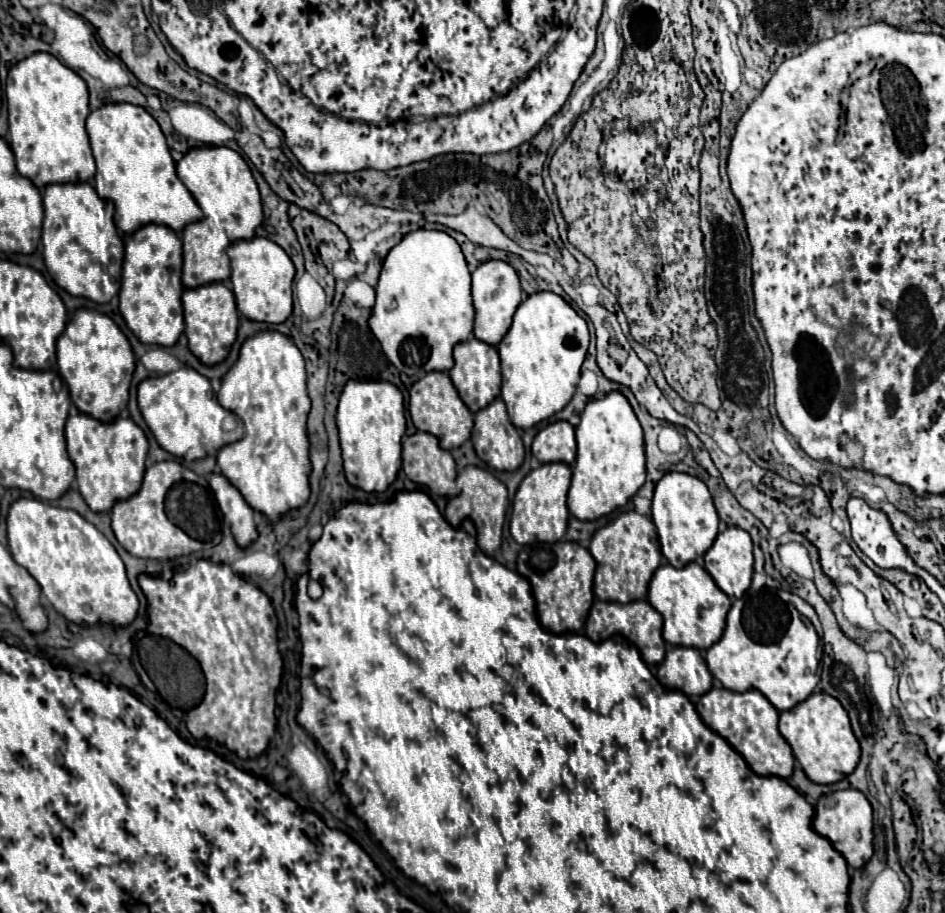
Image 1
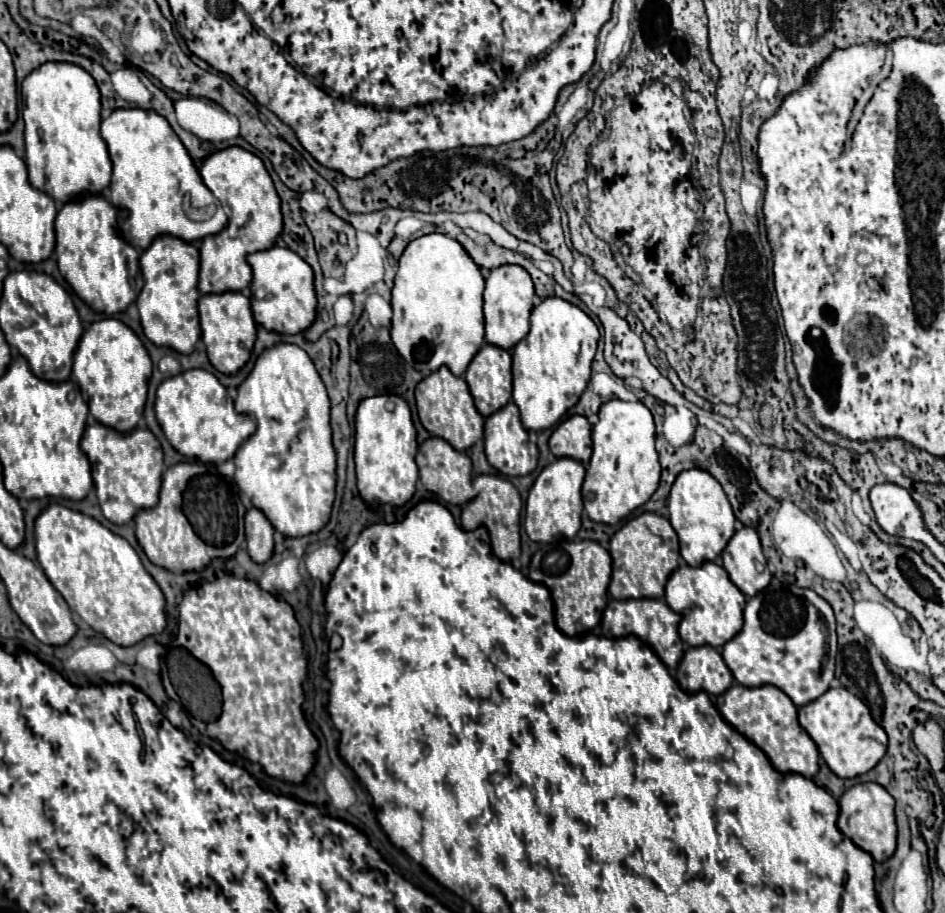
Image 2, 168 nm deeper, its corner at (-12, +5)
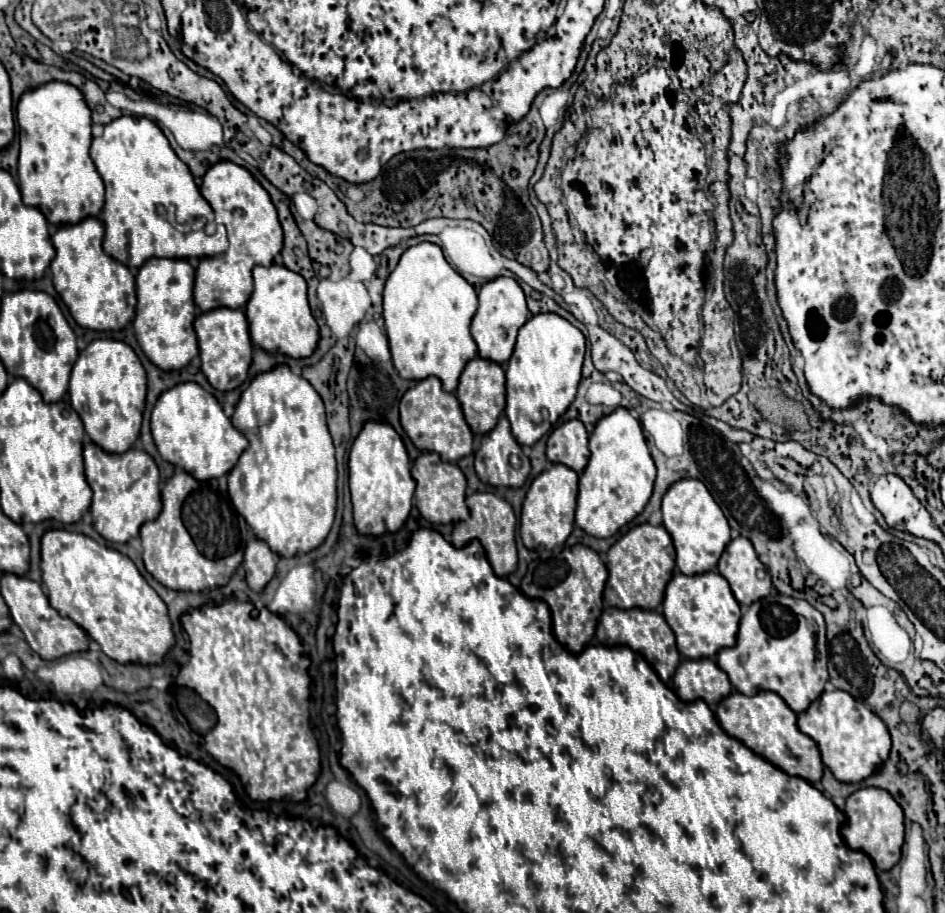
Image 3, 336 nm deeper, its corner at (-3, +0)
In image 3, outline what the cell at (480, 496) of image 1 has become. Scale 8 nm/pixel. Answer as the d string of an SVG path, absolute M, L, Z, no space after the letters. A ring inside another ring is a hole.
M472 493L466 497L466 505L470 509L468 521L458 521L452 529L452 543L456 547L464 547L470 539L478 539L488 555L488 561L498 577L506 577L512 573L518 565L518 553L516 553L516 515L512 505L494 495L494 493Z

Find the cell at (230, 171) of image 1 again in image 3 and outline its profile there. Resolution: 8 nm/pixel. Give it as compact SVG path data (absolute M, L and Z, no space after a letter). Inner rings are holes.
M232 161L214 163L202 177L200 191L216 215L216 223L228 229L228 249L220 255L202 257L196 269L194 301L200 311L216 307L244 307L252 293L252 267L272 265L282 247L282 227L270 195L252 177L252 173Z

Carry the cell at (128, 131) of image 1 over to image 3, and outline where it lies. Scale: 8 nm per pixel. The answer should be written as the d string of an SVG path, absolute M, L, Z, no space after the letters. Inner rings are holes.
M118 117L104 125L104 133L92 141L90 157L106 185L106 203L100 213L104 223L104 251L126 267L140 267L152 255L168 255L176 259L218 255L228 247L226 229L218 227L216 235L206 235L204 229L186 235L172 235L172 225L166 221L166 209L176 205L180 221L204 215L214 221L212 207L200 195L188 165L172 151L160 127L144 117Z

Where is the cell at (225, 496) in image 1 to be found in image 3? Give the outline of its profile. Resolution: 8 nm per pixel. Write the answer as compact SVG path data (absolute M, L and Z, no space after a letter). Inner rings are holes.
M254 537L246 543L242 569L246 571L246 581L254 591L262 591L264 585L274 577L276 571L274 553L262 539Z

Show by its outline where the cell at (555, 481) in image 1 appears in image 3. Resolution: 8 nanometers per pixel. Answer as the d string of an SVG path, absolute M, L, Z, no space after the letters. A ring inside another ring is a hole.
M552 465L542 471L530 485L520 513L520 537L528 549L538 545L562 545L574 529L574 509L578 495L578 475L566 465Z

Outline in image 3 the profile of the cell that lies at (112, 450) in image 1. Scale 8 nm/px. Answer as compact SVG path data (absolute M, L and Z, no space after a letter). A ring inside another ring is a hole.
M96 443L84 445L86 479L94 493L90 513L94 517L94 529L106 539L126 543L138 535L144 521L156 519L160 513L160 475L154 459L142 449L128 449L126 453L108 453Z

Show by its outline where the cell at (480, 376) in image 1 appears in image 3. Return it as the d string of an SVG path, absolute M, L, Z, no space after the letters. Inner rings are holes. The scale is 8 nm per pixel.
M474 357L472 361L466 363L462 377L460 377L460 385L456 389L456 397L462 405L462 411L464 411L464 417L470 425L470 429L476 435L488 433L498 423L498 417L504 411L504 395L506 395L504 369L498 363L482 359L482 357Z

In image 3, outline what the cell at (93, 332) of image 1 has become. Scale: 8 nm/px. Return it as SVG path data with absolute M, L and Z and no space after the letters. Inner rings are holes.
M96 339L80 355L70 375L70 405L80 415L88 437L108 453L128 451L142 423L146 401L146 371L130 345L116 339Z

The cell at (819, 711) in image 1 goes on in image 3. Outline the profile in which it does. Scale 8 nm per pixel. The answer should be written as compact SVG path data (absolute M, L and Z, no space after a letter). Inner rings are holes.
M846 691L822 693L806 711L798 715L798 729L812 737L822 753L822 763L838 781L856 783L880 769L890 753L890 735L880 717L868 707L856 703Z

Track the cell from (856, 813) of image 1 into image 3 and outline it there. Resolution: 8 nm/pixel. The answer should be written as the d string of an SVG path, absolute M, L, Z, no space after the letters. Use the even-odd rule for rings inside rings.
M878 787L858 789L846 799L844 817L846 821L840 833L850 849L866 853L878 871L888 871L898 863L900 849L904 843L904 817L900 805L890 797L888 791Z

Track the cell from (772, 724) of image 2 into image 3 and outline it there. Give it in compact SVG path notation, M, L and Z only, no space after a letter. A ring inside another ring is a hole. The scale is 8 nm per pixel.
M732 691L726 699L722 699L716 705L716 717L720 727L730 737L744 743L748 749L752 749L756 755L770 761L780 771L792 777L802 777L808 783L820 781L822 761L820 761L820 751L816 743L798 729L796 713L774 691L760 691L752 697Z

